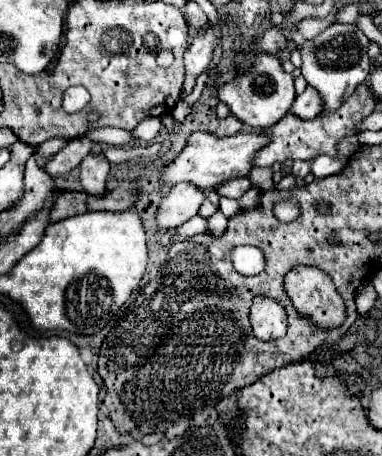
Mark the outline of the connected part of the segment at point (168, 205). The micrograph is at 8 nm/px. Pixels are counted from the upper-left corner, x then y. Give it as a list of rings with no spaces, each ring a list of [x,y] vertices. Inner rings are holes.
[[[176,184],[166,198],[162,198],[158,212],[156,212],[156,224],[160,230],[174,228],[196,216],[200,204],[204,202],[206,194],[200,188],[192,188],[190,184]]]

